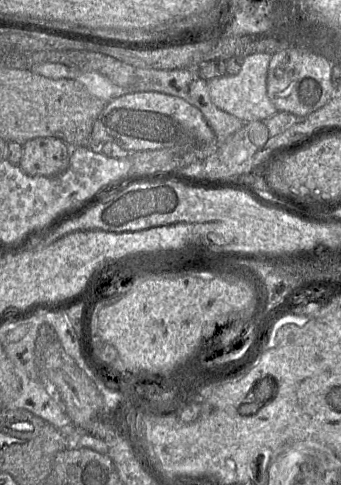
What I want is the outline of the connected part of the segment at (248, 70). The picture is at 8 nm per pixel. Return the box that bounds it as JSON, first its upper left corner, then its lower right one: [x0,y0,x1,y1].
[208,53,278,122]

